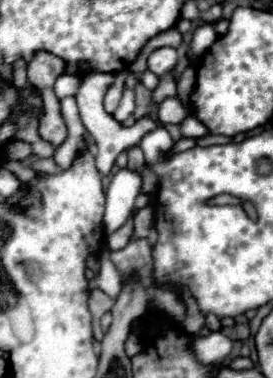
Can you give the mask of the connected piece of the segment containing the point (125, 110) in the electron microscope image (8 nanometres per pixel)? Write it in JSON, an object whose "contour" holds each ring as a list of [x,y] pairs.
{"contour":[[[131,75],[131,77],[127,79],[127,83],[125,83],[123,99],[121,99],[117,111],[113,113],[113,117],[115,117],[117,121],[125,121],[125,119],[135,111],[135,93],[133,93],[133,85],[135,85],[135,83],[137,83],[137,77],[135,77],[135,75]]]}

